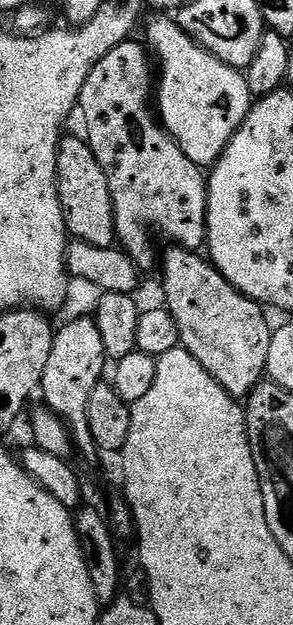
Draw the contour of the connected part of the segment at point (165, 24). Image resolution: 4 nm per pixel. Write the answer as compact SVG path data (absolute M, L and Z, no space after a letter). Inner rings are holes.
M158 18L162 19L152 20L144 36L160 68L160 78L156 83L156 114L162 126L176 141L176 145L184 149L184 157L188 157L188 161L203 169L213 168L224 149L228 149L242 122L248 117L252 106L250 86L239 68L228 65L223 59L201 47L173 18Z

